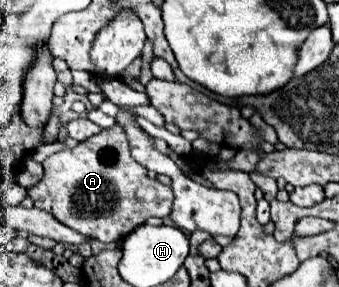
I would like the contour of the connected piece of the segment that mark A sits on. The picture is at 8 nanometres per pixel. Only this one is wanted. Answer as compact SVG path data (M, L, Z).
M119 124L101 130L99 134L79 142L71 150L51 154L49 158L43 160L43 168L45 168L45 176L41 178L41 182L37 182L27 190L29 198L37 208L53 214L61 224L69 226L75 232L81 232L83 236L91 236L101 242L115 242L127 236L139 224L143 224L149 216L165 218L171 214L171 204L173 204L171 186L161 184L157 178L149 178L147 170L143 170L141 164L133 160L129 152L127 136Z

